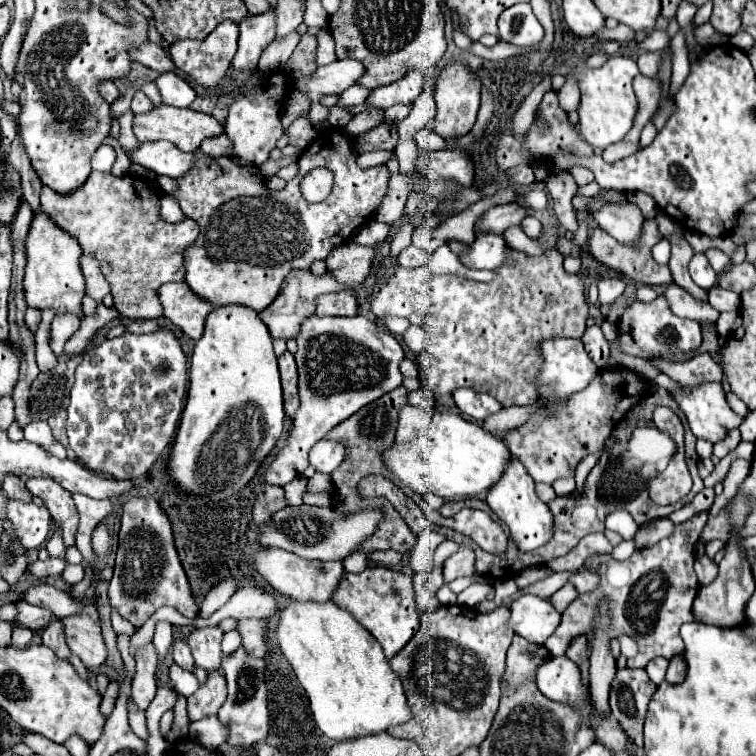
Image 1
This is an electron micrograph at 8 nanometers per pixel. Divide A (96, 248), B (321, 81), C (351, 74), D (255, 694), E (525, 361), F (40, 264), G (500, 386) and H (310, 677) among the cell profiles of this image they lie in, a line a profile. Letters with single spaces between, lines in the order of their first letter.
A
B C
D
E G
F
H

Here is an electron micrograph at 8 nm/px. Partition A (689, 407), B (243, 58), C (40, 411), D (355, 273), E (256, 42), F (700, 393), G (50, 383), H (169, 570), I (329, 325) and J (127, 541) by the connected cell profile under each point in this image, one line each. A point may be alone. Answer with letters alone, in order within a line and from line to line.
A F
B E
C G
D
H J
I

